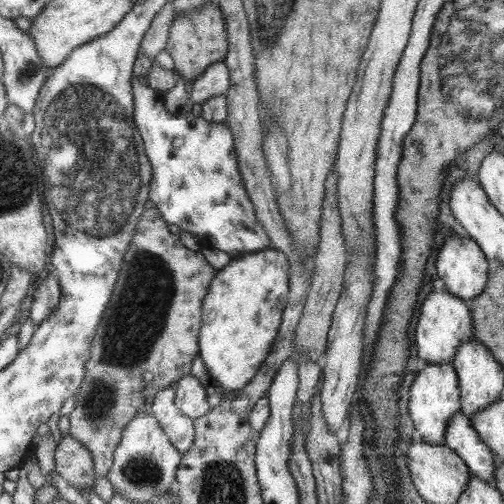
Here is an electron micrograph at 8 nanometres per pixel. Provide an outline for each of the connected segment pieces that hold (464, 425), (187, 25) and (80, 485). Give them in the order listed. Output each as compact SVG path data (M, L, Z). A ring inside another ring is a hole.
M461 412L449 419L444 433L444 446L461 457L471 476L479 477L487 484L496 486L496 462L491 450L471 426L471 420Z
M211 2L181 16L174 14L174 17L164 49L172 58L174 69L190 83L201 75L209 64L223 60L228 52L226 24L219 5Z
M70 435L63 436L57 448L56 470L82 493L95 486L97 473L92 453Z

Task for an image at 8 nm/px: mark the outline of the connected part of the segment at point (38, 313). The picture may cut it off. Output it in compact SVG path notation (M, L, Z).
M52 271L38 281L37 289L34 291L30 318L35 322L35 326L41 326L43 320L47 320L55 312L62 299L61 281L58 274Z

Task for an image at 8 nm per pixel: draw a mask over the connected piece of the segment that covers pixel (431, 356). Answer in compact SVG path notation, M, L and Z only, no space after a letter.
M431 291L419 308L419 317L414 328L414 344L417 356L427 364L450 364L461 343L471 339L469 336L469 308L463 300L448 293Z

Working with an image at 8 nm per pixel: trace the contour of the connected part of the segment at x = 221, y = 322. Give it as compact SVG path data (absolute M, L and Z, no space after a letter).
M263 250L232 259L217 270L204 296L205 324L201 324L199 358L213 384L240 390L263 366L277 336L287 298L287 260L281 251Z

